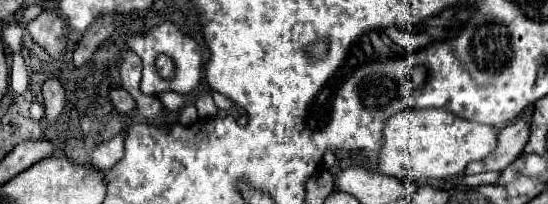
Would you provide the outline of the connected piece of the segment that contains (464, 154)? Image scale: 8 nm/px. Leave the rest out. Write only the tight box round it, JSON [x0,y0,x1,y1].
[378,109,496,179]

